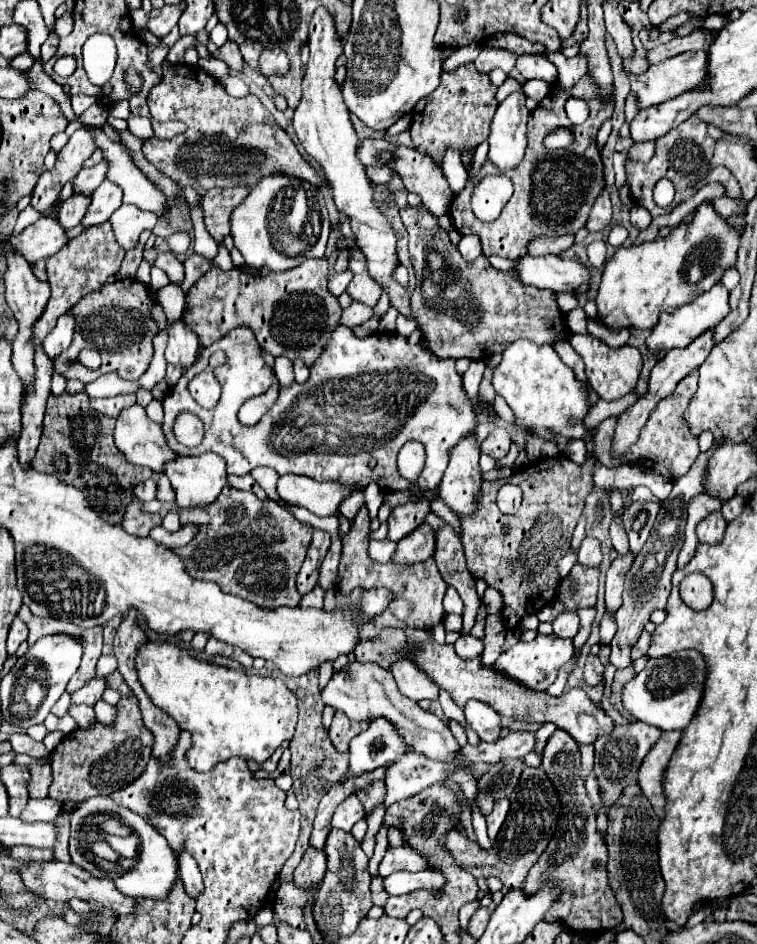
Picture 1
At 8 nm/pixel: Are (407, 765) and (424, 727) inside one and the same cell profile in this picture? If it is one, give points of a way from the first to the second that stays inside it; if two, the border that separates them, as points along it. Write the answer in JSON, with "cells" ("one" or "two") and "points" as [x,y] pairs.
{"cells":"two","points":[[408,750],[410,752],[418,753],[420,756],[425,756],[430,760],[442,762],[442,764],[451,764],[455,767]]}

